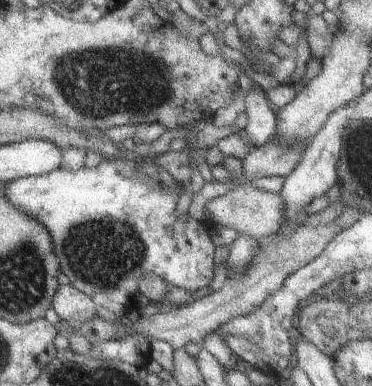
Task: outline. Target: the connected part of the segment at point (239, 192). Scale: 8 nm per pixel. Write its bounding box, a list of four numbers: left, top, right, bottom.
[205,160,285,241]

